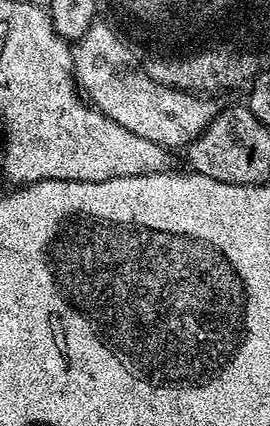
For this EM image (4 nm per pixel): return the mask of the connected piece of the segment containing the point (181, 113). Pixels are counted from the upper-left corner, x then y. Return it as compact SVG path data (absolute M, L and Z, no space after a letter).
M100 22L92 25L82 39L74 41L71 57L75 63L75 80L82 95L94 107L100 108L113 122L133 131L138 137L159 144L171 150L185 148L196 140L209 122L221 110L220 105L209 103L205 95L201 100L178 92L168 92L165 86L159 88L143 76L129 74L122 62L123 50L120 39Z

